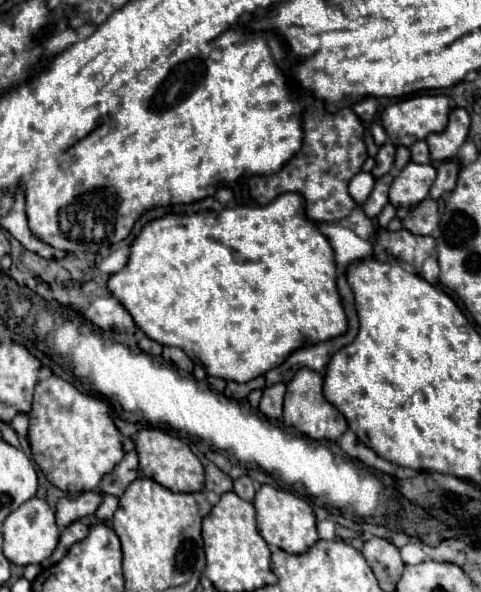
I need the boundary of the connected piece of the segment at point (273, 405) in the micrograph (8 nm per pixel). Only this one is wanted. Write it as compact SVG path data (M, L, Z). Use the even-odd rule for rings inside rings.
M276 383L264 389L262 399L260 399L260 413L268 419L280 419L282 417L282 399L286 393L286 385L284 383Z

